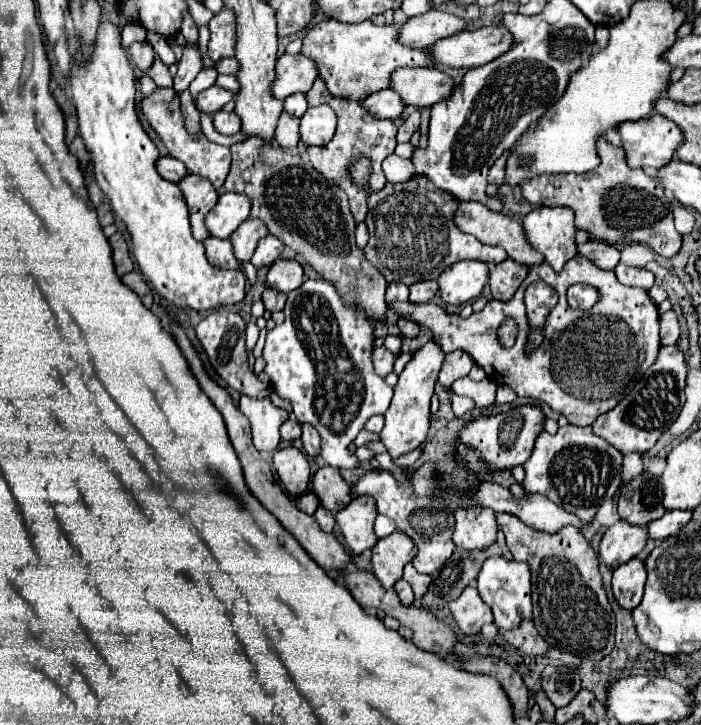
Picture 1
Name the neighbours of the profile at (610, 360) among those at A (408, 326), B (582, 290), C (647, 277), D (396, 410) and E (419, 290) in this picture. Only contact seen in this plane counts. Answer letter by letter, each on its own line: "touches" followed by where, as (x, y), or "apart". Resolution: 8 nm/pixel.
A: touches (411, 319)
B: touches (578, 309)
C: touches (627, 285)
D: touches (439, 345)
E: touches (419, 303)

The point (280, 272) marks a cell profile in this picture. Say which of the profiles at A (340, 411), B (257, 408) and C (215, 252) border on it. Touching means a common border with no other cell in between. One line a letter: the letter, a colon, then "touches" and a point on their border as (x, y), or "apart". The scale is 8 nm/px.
A: touches (295, 288)
B: apart
C: apart

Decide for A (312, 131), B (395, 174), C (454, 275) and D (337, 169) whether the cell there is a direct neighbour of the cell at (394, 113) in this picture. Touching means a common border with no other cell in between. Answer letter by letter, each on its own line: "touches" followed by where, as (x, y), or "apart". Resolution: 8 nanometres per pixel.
A: apart
B: apart
C: apart
D: touches (375, 115)

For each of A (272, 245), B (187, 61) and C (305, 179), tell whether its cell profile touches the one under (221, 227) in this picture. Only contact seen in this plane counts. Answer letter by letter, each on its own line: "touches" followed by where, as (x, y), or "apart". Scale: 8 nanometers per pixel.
A: apart
B: apart
C: touches (246, 196)

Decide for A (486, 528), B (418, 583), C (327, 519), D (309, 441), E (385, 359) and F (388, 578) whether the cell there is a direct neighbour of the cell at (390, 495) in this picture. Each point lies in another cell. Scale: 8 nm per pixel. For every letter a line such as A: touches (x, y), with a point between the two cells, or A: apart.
A: touches (452, 530)
B: touches (419, 571)
C: apart
D: apart
E: apart
F: touches (413, 542)

